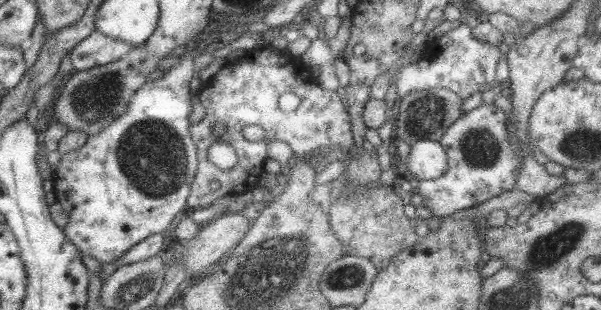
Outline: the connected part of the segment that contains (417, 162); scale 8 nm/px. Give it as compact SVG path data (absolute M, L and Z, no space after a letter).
M420 139L410 147L407 167L417 180L434 180L445 175L448 156L440 142Z

